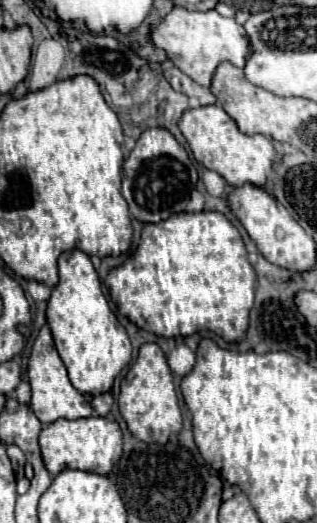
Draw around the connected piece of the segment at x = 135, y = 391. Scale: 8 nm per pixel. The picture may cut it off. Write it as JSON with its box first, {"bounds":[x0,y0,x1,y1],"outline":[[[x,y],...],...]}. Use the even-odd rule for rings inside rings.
{"bounds":[119,342,181,444],"outline":[[[147,342],[139,348],[139,356],[135,364],[129,368],[127,376],[121,380],[121,394],[119,394],[119,410],[127,422],[129,432],[151,444],[167,444],[171,434],[179,434],[181,430],[181,410],[177,404],[173,374],[167,366],[167,358],[159,344]]]}

